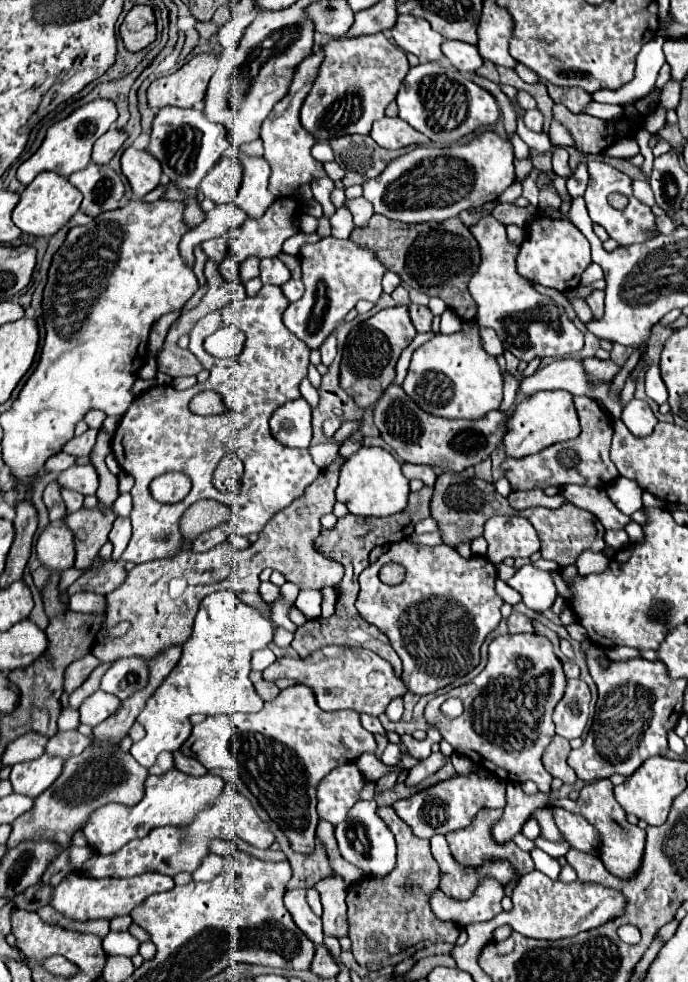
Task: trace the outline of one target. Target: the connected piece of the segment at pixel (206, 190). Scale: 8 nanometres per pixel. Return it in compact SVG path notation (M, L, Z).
M230 147L224 157L216 163L216 167L204 177L200 189L206 199L214 203L232 203L242 181L242 167L240 167L240 151Z

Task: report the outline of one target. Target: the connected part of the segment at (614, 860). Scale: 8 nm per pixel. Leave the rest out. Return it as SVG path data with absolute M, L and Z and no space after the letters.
M598 779L594 783L586 783L580 791L580 797L576 801L562 797L556 799L554 805L564 807L566 811L572 813L580 813L584 815L600 833L602 837L602 849L600 849L600 859L604 863L604 867L620 879L630 879L638 873L640 869L640 861L642 861L642 853L644 853L644 841L646 841L646 833L638 827L638 825L630 825L626 821L626 813L620 809L616 797L614 797L614 785L610 779Z

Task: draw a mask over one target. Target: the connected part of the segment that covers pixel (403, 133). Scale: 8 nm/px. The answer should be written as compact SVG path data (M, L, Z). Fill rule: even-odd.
M384 117L380 121L374 121L370 137L384 149L402 149L402 147L416 145L416 143L430 143L426 135L410 127L400 117L394 117L394 119Z

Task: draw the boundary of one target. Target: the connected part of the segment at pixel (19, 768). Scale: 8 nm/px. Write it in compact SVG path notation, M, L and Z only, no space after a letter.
M48 753L32 761L16 763L10 773L14 793L38 797L58 779L58 775L62 773L62 765L64 765L62 759L50 757Z

